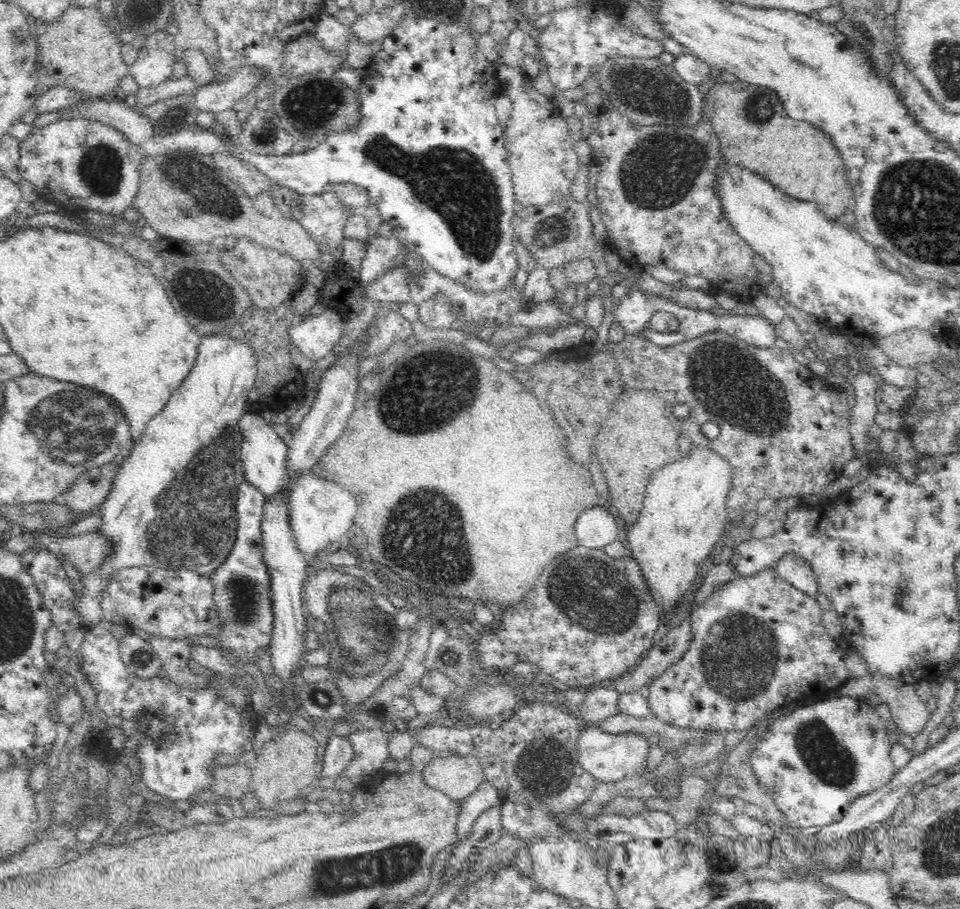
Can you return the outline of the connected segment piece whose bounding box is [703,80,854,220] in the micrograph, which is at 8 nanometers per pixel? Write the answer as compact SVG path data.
M716 80L704 97L703 114L719 138L721 154L726 163L746 167L790 197L814 202L829 219L836 220L836 216L853 207L853 188L847 180L845 164L838 156L832 138L814 128L810 122L792 120L776 91L740 80L733 83Z

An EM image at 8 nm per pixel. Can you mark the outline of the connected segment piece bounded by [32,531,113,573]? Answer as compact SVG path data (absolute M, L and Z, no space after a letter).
M86 532L75 537L54 537L51 533L35 534L33 550L46 550L64 557L79 573L91 573L111 553L113 544L99 532Z

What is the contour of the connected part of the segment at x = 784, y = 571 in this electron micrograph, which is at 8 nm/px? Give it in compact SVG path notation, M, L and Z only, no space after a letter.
M786 553L775 564L774 570L798 590L817 598L819 586L811 564L798 553Z

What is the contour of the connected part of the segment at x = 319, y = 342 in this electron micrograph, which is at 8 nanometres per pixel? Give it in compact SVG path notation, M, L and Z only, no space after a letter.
M326 309L318 316L298 321L289 330L289 337L304 356L313 362L333 352L341 342L345 322L336 309Z

